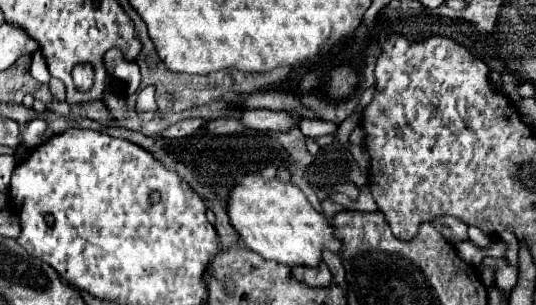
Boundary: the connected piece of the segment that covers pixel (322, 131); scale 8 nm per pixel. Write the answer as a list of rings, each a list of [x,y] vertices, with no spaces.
[[[301,119],[299,127],[305,137],[321,137],[321,135],[329,135],[329,133],[337,131],[337,125],[333,121],[325,121],[325,119],[317,119],[317,121]]]

